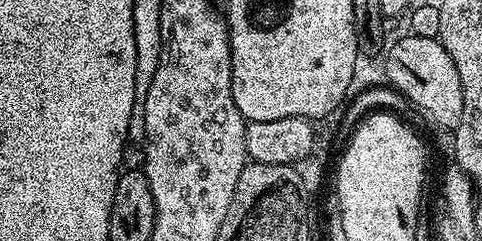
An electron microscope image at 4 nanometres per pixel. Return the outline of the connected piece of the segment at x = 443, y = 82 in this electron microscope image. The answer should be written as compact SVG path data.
M405 33L390 49L385 71L389 74L389 83L402 96L406 95L431 122L456 129L463 117L463 85L459 81L459 69L455 69L455 61L451 61L451 53L447 53L440 38Z

